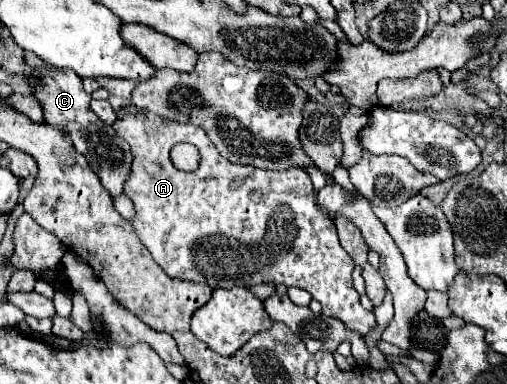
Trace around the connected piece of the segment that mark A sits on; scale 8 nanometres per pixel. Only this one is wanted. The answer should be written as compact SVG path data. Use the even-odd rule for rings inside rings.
M151 111L125 115L123 119L117 119L113 123L113 129L131 145L133 151L131 175L123 185L123 193L135 205L131 225L153 259L169 277L193 283L213 281L215 287L211 289L231 289L233 285L253 287L259 283L283 283L287 287L301 287L323 305L323 315L341 319L349 329L361 335L367 335L367 331L375 327L375 315L363 309L359 293L353 287L351 273L355 269L355 263L341 247L333 219L315 205L311 177L305 169L265 171L251 165L229 163L217 153L215 145L209 141L201 127L175 123L173 119L163 119L161 115L155 115ZM175 143L193 143L201 151L201 167L195 173L185 173L173 167L169 151ZM207 267L217 269L213 277L207 277Z

